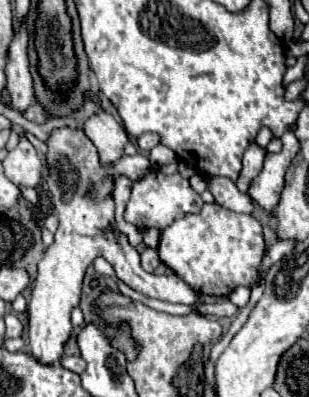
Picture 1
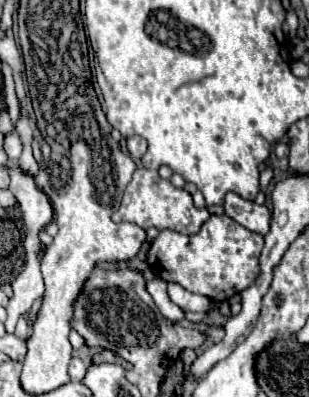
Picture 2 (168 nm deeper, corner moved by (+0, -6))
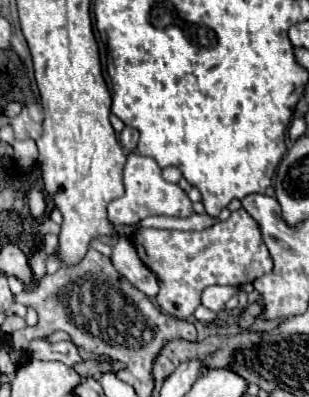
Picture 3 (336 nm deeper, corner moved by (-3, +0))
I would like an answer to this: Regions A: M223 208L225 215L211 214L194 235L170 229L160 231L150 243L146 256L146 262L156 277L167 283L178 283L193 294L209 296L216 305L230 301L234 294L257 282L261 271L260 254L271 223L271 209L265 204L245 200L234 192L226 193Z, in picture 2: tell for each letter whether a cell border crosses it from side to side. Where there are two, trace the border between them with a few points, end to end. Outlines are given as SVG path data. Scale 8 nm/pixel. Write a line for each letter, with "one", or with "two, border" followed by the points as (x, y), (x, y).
A: two, border (225, 215), (229, 215), (245, 227), (264, 236)

